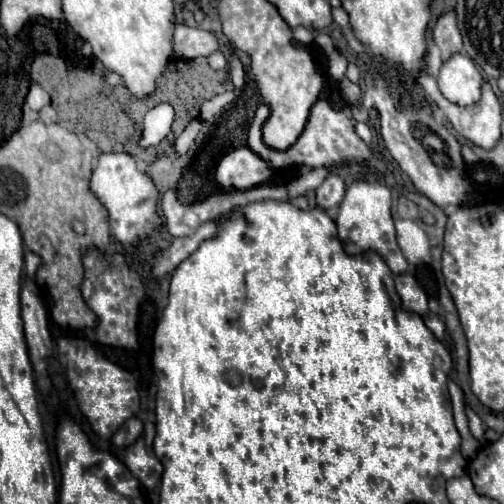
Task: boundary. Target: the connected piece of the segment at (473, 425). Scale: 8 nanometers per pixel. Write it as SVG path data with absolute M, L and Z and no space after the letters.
M466 408L466 414L468 414L468 422L470 422L470 432L472 432L472 436L474 436L476 440L480 440L482 434L484 434L484 424L482 424L482 420L480 420L470 408Z

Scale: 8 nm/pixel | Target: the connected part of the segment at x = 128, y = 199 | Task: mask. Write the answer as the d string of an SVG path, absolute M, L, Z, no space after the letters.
M102 152L90 176L90 190L108 210L114 238L122 244L136 244L138 240L152 234L160 224L160 216L156 212L158 190L152 178L136 168L136 160L130 154Z

